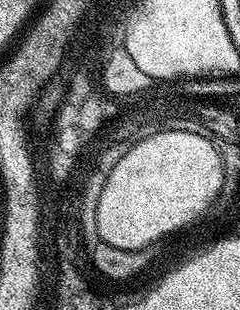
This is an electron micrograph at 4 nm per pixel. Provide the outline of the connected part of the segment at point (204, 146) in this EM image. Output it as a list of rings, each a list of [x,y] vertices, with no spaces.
[[[162,132],[154,133],[153,136],[146,137],[142,141],[138,141],[132,149],[115,165],[113,172],[110,173],[109,179],[105,183],[105,188],[102,189],[101,200],[98,201],[98,213],[96,214],[96,233],[99,242],[108,243],[112,247],[117,247],[122,250],[138,251],[145,248],[147,245],[156,245],[160,239],[160,235],[172,235],[179,228],[187,226],[198,219],[201,208],[204,203],[208,203],[208,199],[212,199],[212,195],[216,195],[216,187],[220,187],[220,159],[217,159],[216,153],[218,149],[215,145],[207,140],[206,137],[199,136],[198,133],[188,132]]]

